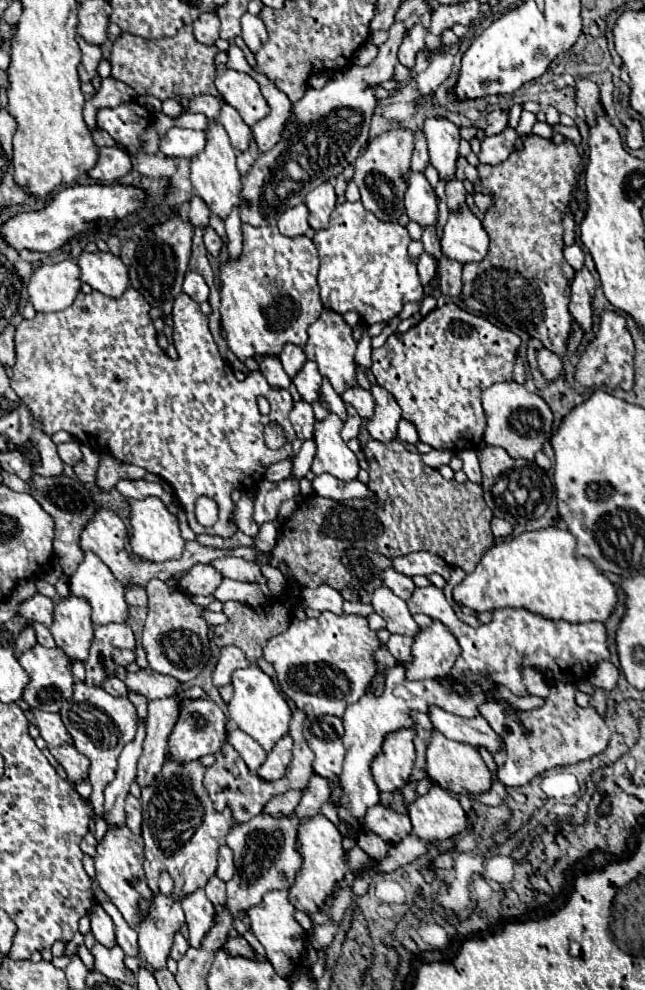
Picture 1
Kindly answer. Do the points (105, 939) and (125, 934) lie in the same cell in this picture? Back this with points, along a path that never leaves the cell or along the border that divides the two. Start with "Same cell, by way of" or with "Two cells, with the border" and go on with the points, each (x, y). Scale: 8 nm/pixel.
Two cells, with the border (100, 904), (101, 907), (103, 907), (103, 909), (105, 909), (105, 911), (111, 916), (111, 919), (115, 924), (117, 946)

